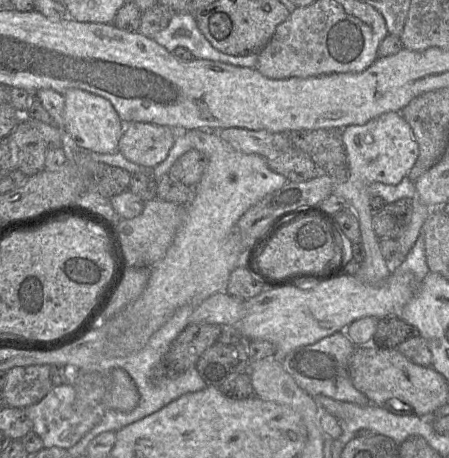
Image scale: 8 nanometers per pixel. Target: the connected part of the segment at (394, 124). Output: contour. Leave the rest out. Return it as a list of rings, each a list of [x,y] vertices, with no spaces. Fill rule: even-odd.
[[[399,112],[384,113],[364,125],[347,126],[342,129],[341,137],[346,154],[348,178],[343,183],[333,183],[331,194],[343,198],[354,210],[359,221],[365,258],[355,276],[368,284],[381,284],[390,276],[393,267],[390,267],[383,258],[379,239],[374,232],[368,187],[373,182],[399,184],[414,166],[419,146],[410,125]]]

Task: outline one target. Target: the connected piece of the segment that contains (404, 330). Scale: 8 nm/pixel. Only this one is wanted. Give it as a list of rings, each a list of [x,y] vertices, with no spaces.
[[[396,315],[378,318],[372,344],[380,348],[394,348],[417,334],[415,328]]]

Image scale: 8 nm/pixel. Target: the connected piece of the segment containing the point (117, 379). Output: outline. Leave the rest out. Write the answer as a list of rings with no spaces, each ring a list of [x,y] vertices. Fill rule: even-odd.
[[[113,368],[98,373],[102,374],[105,386],[105,394],[101,400],[102,409],[130,412],[138,405],[138,389],[125,370]]]

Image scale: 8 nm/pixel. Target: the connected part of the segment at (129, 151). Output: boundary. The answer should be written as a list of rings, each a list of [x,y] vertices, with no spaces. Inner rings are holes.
[[[144,122],[126,123],[118,151],[131,162],[154,168],[166,159],[177,133],[167,126]]]

